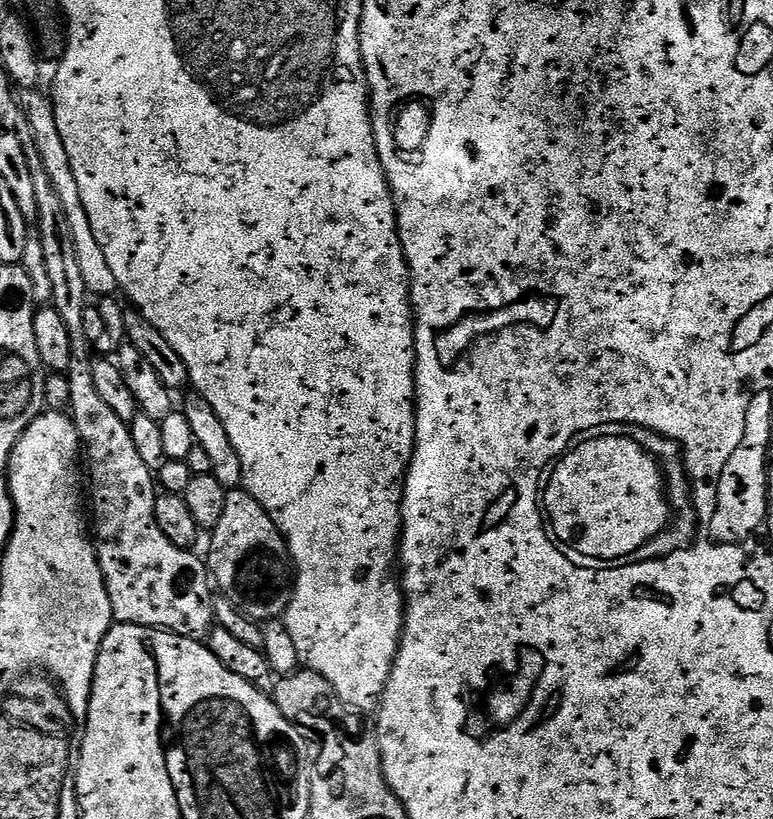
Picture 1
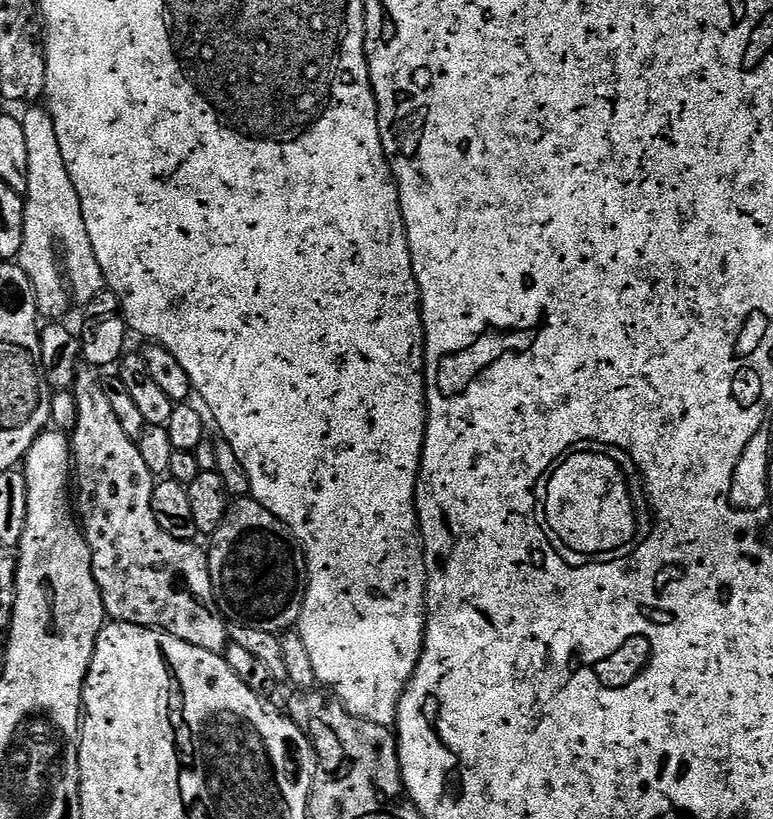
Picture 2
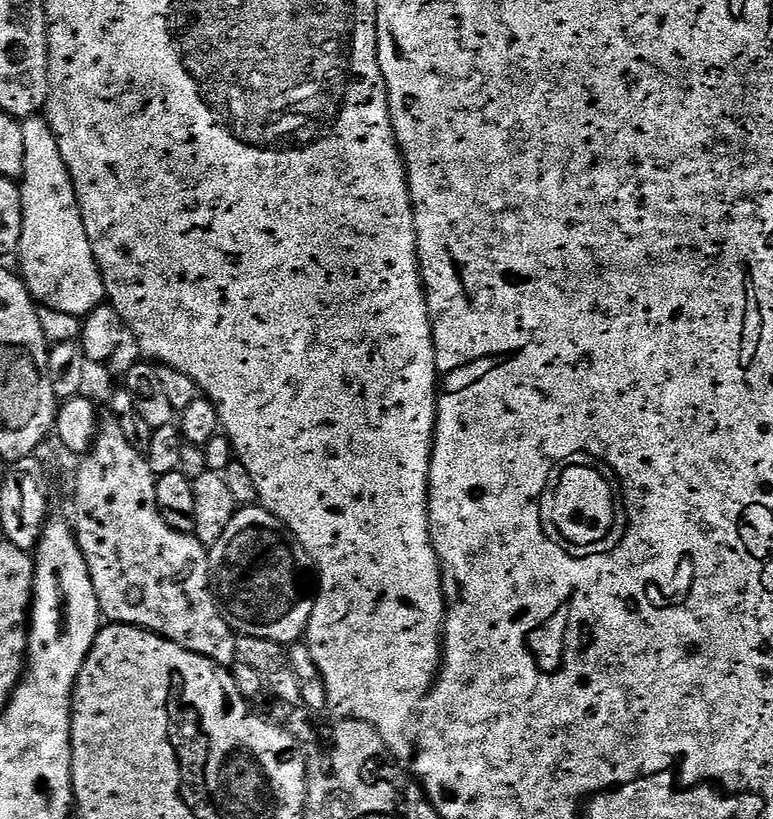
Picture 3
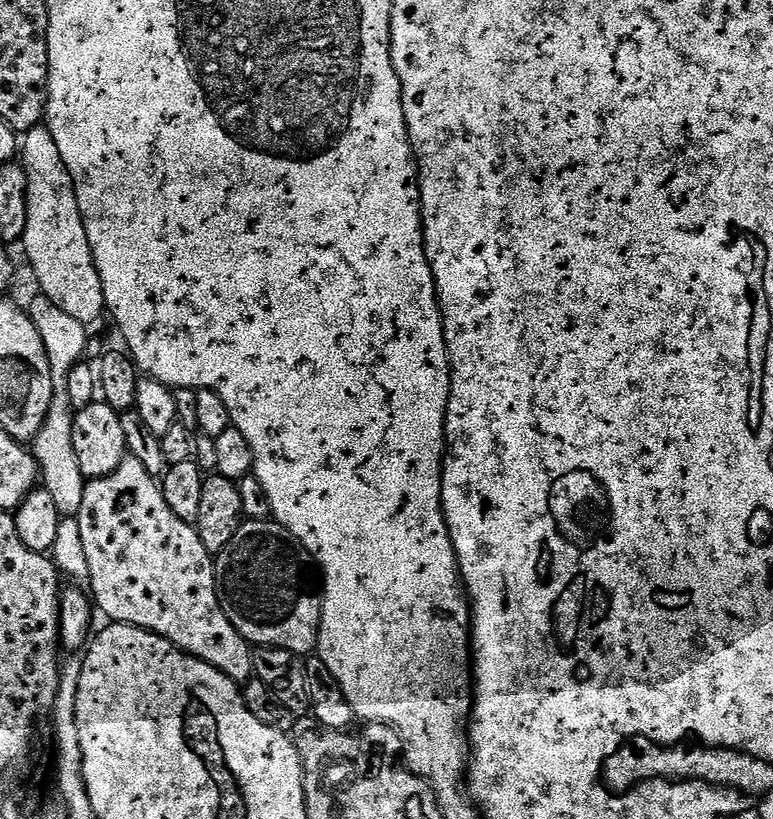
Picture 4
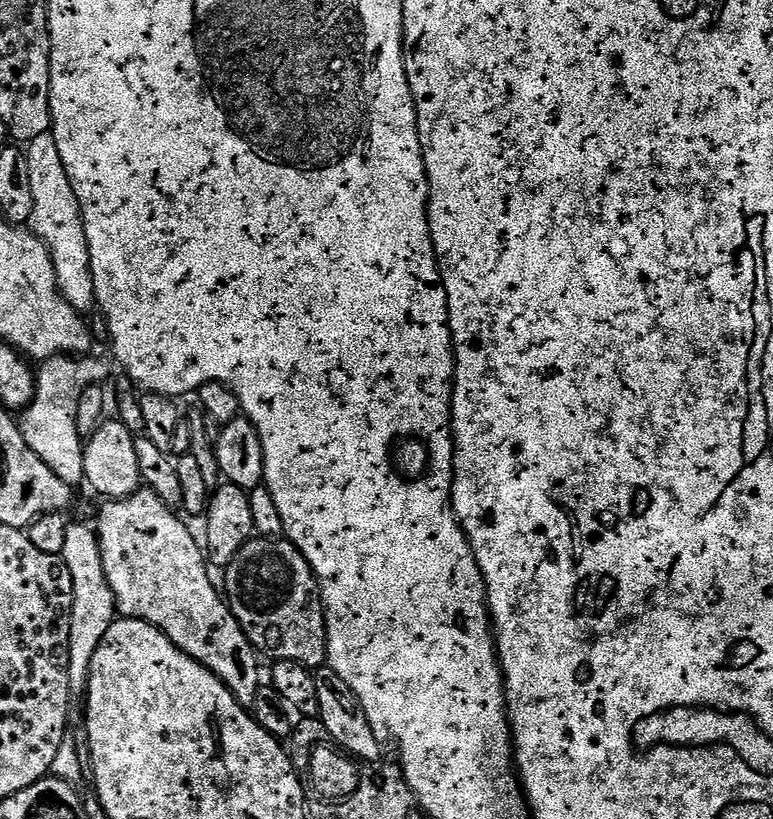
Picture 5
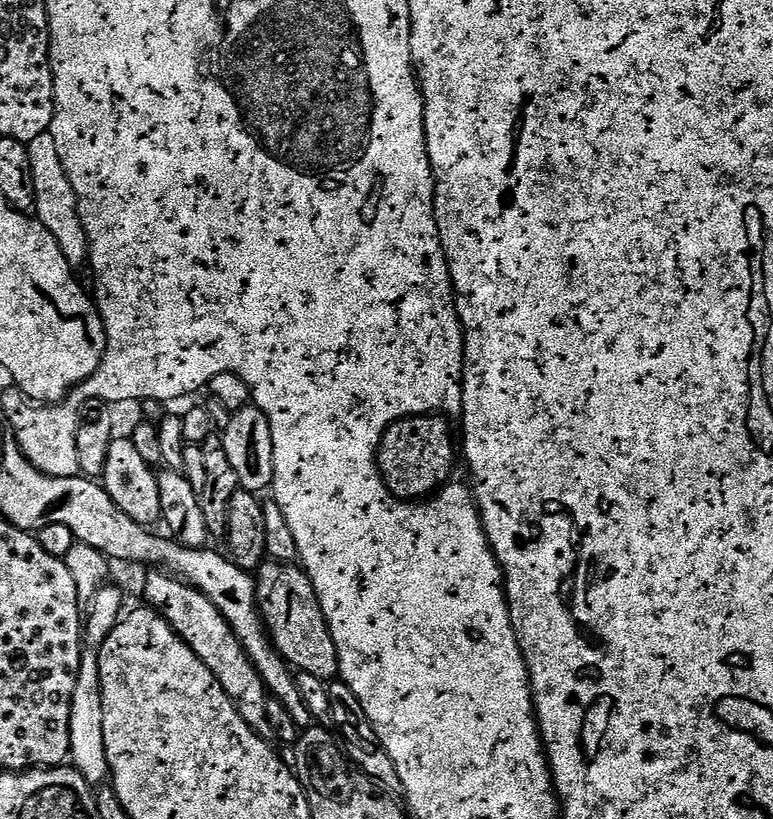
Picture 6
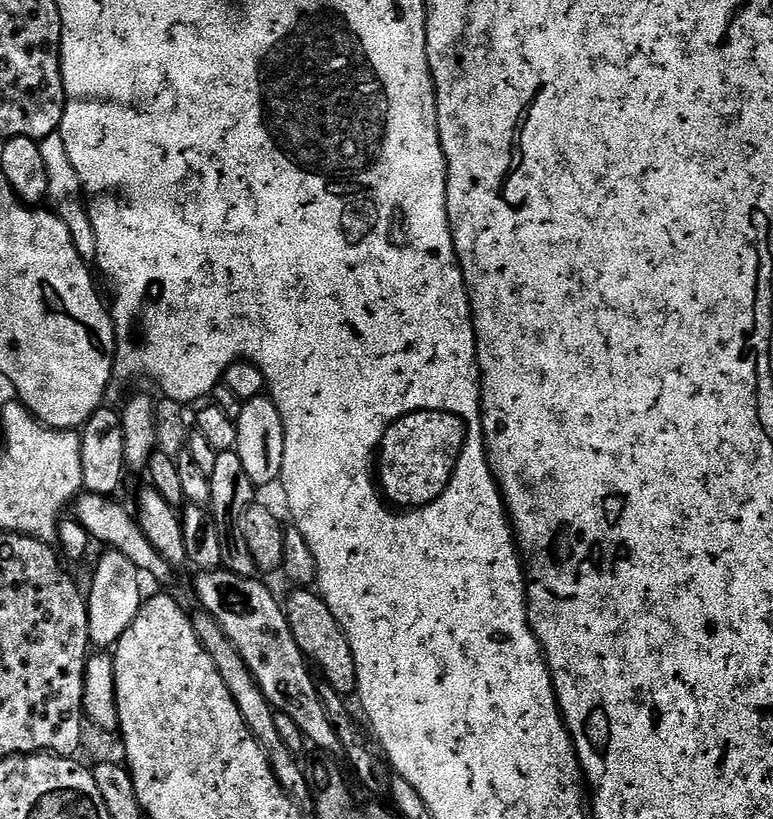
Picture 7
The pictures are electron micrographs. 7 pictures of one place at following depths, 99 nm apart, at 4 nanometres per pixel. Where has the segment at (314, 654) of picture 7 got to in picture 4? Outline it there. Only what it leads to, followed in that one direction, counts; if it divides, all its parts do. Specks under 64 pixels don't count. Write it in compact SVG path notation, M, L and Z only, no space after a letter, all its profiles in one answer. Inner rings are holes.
M245 519L238 534L215 557L216 593L226 618L253 646L290 650L308 658L316 652L324 594L318 565L302 542L275 519Z

